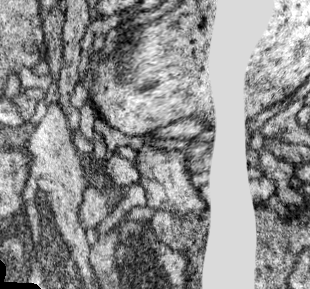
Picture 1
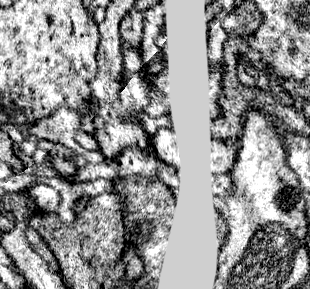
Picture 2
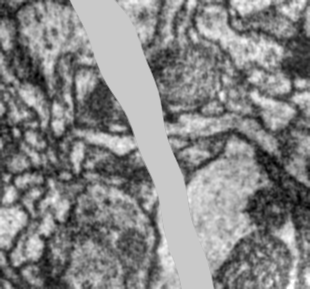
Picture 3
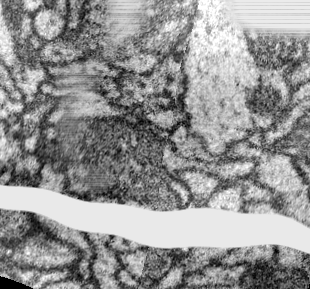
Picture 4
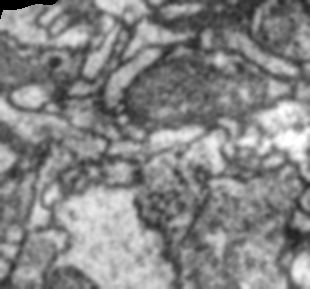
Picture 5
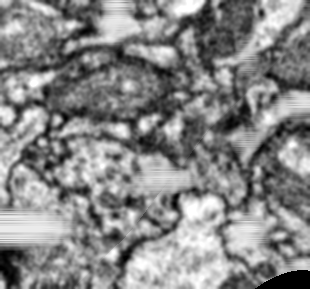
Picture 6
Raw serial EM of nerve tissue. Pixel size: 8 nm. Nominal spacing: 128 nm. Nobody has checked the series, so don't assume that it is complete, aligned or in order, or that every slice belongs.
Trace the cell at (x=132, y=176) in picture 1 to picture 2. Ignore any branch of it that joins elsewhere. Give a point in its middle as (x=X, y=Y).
(x=170, y=146)

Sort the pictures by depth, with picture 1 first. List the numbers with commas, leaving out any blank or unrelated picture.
1, 2, 3, 4, 5, 6

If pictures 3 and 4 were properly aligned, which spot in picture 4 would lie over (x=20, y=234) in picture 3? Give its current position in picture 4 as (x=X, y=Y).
(x=65, y=8)

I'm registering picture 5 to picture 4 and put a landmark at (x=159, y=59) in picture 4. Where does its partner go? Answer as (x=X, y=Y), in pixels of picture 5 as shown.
(x=187, y=198)

